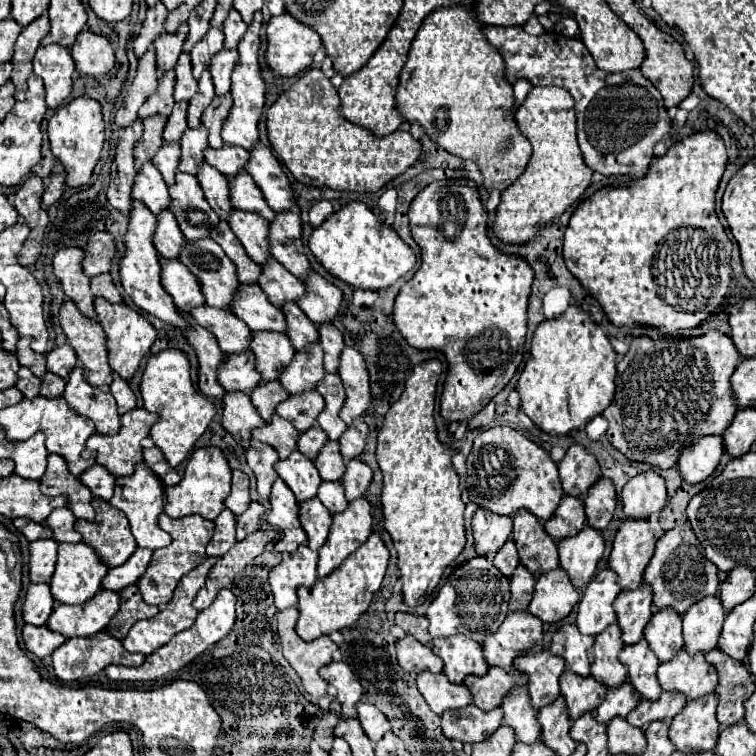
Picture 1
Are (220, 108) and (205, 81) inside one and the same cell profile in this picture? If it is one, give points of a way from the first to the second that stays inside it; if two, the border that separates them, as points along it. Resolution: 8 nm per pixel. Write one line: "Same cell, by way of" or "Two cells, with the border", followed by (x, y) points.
Two cells, with the border (202, 125), (201, 119), (203, 113), (210, 107), (210, 104), (212, 104), (214, 98), (217, 98), (217, 96)

